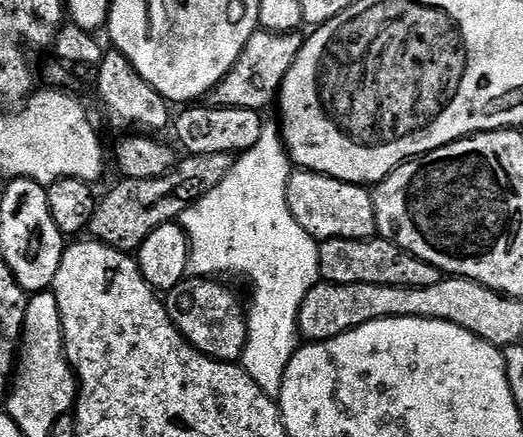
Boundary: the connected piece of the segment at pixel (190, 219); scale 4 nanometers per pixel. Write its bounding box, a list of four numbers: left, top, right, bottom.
[181,121,321,399]

